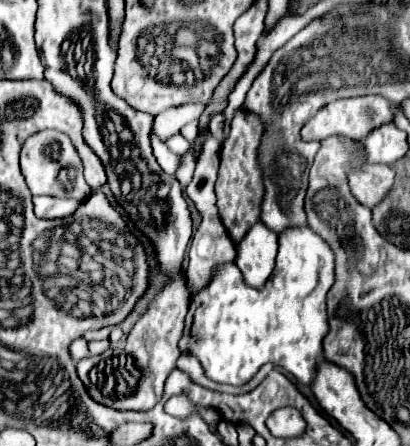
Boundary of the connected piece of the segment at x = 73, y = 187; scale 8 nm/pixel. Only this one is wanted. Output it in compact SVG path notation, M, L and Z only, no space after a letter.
M33 133L21 149L21 171L33 195L87 199L91 187L83 179L83 163L65 133Z

